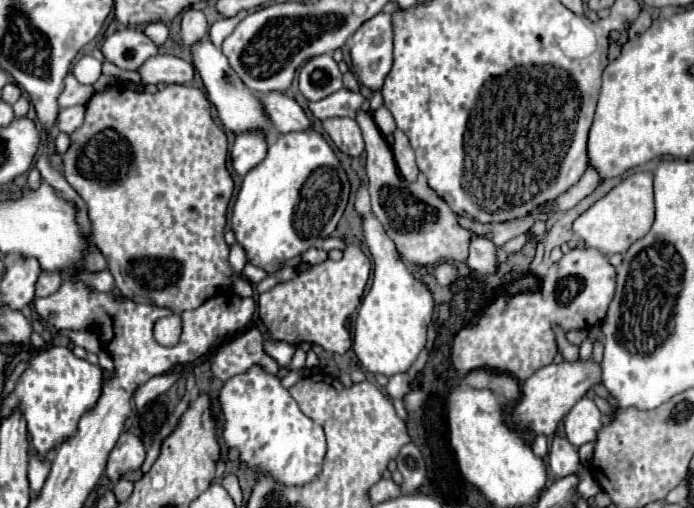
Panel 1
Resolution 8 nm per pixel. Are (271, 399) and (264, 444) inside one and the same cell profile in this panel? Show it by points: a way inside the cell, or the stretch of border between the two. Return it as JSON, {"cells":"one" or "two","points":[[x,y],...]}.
{"cells":"one","points":[[264,401]]}

